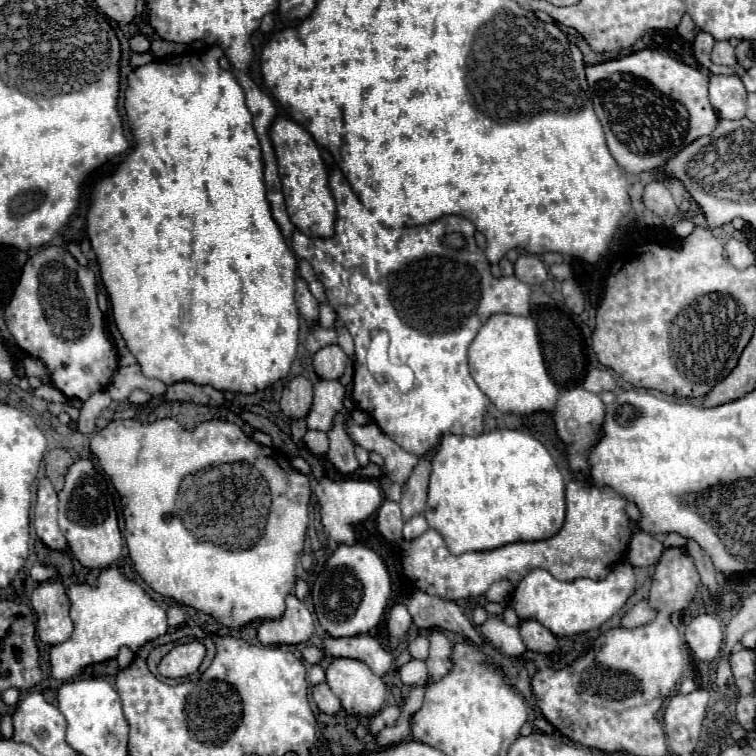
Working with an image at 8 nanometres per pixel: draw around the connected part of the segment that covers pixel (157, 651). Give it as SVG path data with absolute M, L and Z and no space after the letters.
M181 639L181 641L173 641L173 643L167 643L167 645L161 645L161 647L155 647L151 653L149 653L149 657L147 657L147 665L149 665L149 671L157 677L157 679L161 679L163 681L163 677L157 673L157 663L177 645L177 643L185 643L187 639Z

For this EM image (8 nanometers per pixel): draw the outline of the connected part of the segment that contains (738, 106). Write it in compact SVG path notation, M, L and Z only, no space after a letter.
M711 75L709 99L719 117L723 119L745 117L747 91L737 75Z

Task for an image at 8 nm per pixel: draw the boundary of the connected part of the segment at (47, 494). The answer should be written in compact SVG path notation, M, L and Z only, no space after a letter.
M47 477L39 479L37 503L35 503L35 531L37 537L55 551L67 549L67 539L57 527L57 493Z

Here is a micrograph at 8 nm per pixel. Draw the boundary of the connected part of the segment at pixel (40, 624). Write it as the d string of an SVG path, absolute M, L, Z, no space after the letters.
M41 583L31 595L31 605L37 613L37 635L47 645L63 643L73 633L65 589L63 583Z

